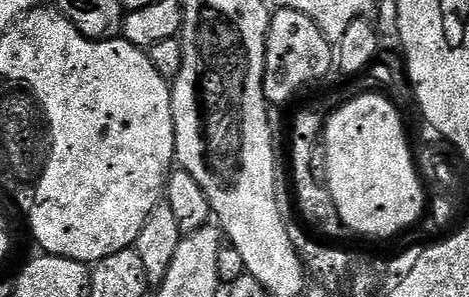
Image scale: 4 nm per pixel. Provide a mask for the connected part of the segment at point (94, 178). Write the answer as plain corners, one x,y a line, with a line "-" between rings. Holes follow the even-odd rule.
56,16
57,18
41,18
32,27
35,32
35,40
31,40
30,50
21,50
20,56
17,58
17,78
29,78
29,82
33,82
33,86
37,86
38,92
45,94
45,106
49,106
49,114
53,117
53,131
57,133
57,154
53,158
53,166
49,166
49,174
45,174
45,182
41,182
41,198
37,198
37,210
33,210
32,216
27,219
27,225
33,229
33,238
42,246
46,255
55,258
70,258
76,262
84,262
86,264
96,264
102,262
107,256
115,256
115,252
123,252
130,249
136,243
139,232
143,232
143,224
147,224
147,220
151,216
151,212
162,201
165,193
165,184
169,180
169,175
175,166
175,128
173,127
173,91
170,83
155,68
155,64
149,59
148,53
144,49
133,46
124,40
110,40
108,42
94,42
92,38
84,38
77,31
75,24
71,24
68,18
64,16
-
49,82
57,82
57,90
53,90
53,86

